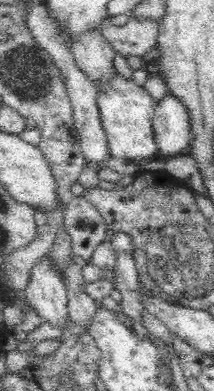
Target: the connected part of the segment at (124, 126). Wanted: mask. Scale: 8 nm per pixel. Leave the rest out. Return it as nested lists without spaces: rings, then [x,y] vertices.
[[[116,72],[100,86],[97,107],[112,157],[135,163],[144,163],[159,157],[152,128],[156,104],[144,86],[138,87],[131,79],[124,79]]]

